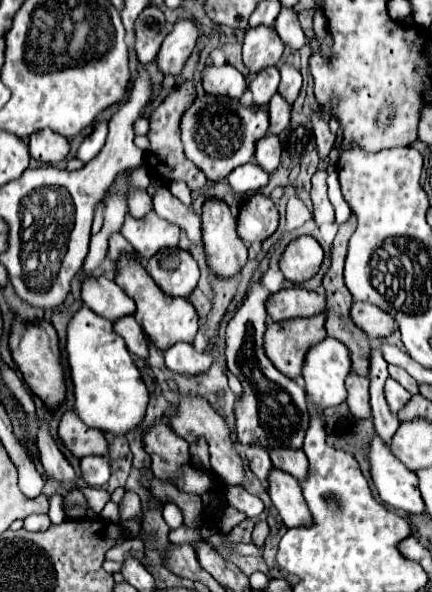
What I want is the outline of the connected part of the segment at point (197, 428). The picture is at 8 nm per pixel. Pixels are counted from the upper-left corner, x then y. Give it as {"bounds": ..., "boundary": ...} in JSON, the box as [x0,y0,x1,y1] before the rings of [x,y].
{"bounds":[172,397,244,485],"boundary":[[[182,397],[180,405],[172,409],[172,429],[176,435],[184,437],[188,443],[194,443],[200,435],[206,437],[210,445],[210,463],[212,471],[226,483],[226,485],[242,485],[244,477],[244,459],[236,453],[234,443],[230,439],[230,429],[224,423],[224,417],[212,409],[212,405],[204,397]]]}

